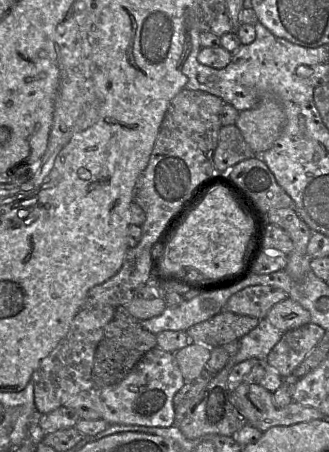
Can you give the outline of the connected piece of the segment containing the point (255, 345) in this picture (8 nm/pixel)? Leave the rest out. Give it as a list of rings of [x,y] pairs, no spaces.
[[[266,318],[261,319],[253,330],[239,339],[239,349],[234,356],[234,364],[251,358],[265,362],[284,333],[275,328]]]

